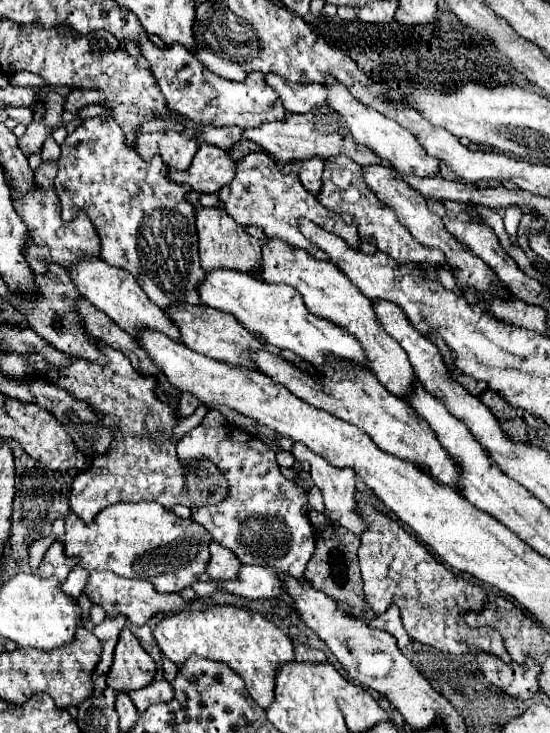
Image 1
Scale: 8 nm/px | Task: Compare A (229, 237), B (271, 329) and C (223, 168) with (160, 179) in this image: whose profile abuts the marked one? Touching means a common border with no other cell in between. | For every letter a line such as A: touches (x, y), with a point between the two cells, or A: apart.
A: touches (198, 244)
B: touches (199, 288)
C: touches (187, 184)

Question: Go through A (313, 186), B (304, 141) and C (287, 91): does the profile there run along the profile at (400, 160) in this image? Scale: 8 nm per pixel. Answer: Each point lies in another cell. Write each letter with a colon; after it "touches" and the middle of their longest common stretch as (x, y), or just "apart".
A: apart
B: touches (351, 133)
C: touches (326, 92)

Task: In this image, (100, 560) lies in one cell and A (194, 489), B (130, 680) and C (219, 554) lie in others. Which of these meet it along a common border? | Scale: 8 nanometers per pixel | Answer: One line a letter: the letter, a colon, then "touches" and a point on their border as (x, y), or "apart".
A: touches (119, 502)
B: apart
C: touches (208, 562)

